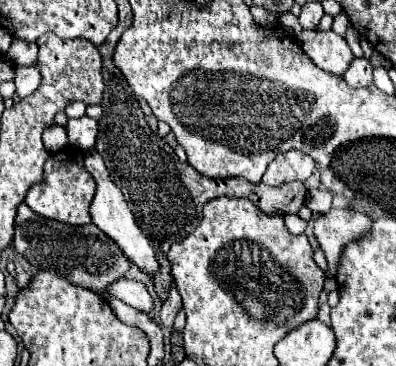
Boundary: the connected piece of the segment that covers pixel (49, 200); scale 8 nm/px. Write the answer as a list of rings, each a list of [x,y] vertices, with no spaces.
[[[66,146],[56,154],[50,154],[50,158],[46,160],[44,166],[44,178],[40,184],[34,184],[28,194],[26,194],[26,206],[50,220],[58,220],[58,222],[66,222],[72,226],[80,226],[80,224],[88,224],[90,222],[90,202],[94,196],[94,178],[90,176],[90,172],[84,166],[84,152],[80,148],[74,146]]]

